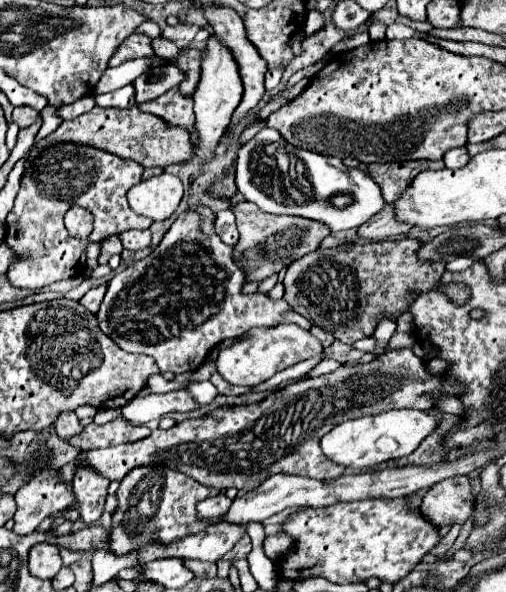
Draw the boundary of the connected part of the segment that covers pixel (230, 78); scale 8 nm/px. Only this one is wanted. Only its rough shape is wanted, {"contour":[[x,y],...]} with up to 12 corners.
{"contour":[[212,33],[192,95],[202,161],[242,97],[232,51]]}

